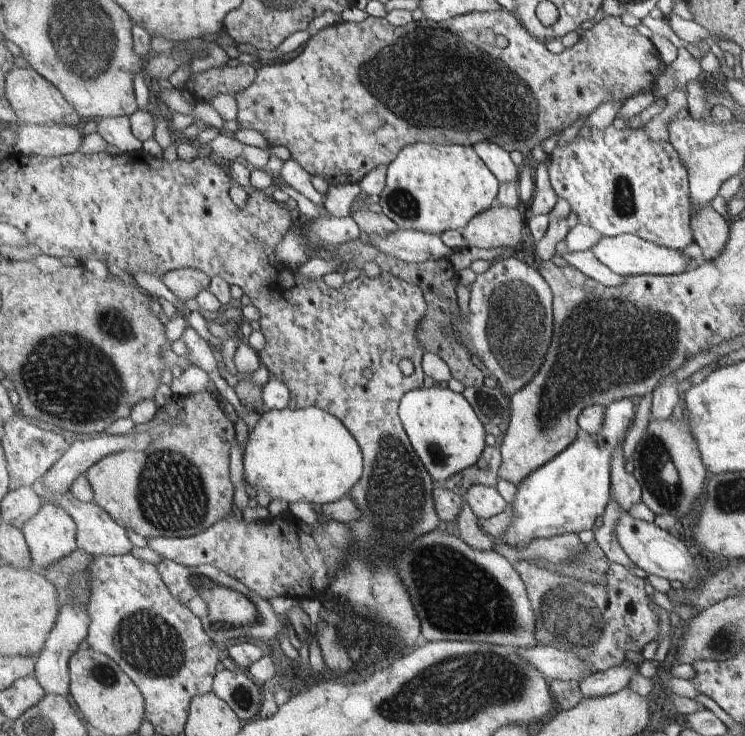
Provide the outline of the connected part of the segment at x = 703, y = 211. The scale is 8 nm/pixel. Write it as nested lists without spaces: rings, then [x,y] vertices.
[[[692,206],[692,228],[705,261],[717,260],[725,252],[729,226],[726,216],[713,206]]]

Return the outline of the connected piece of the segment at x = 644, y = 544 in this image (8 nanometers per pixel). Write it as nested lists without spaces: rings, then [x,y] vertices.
[[[625,511],[621,520],[617,522],[617,526],[615,526],[615,532],[617,532],[618,544],[621,544],[623,550],[639,566],[639,569],[649,575],[656,575],[671,582],[677,580],[687,586],[698,583],[697,563],[695,563],[693,554],[669,530],[664,530],[661,526],[657,526],[655,522],[651,524],[645,522],[645,520],[637,520]]]

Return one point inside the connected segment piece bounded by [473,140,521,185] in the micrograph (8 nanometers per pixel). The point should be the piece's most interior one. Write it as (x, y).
(497, 158)

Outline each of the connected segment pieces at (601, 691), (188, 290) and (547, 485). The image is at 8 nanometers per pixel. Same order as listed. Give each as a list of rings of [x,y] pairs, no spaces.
[[[623,663],[604,672],[597,672],[587,680],[583,680],[583,682],[580,682],[581,691],[584,698],[616,694],[623,688],[628,687],[628,684],[631,684],[631,680],[633,680],[633,676],[638,672],[638,666]]]
[[[191,268],[173,270],[163,281],[171,293],[183,301],[197,299],[212,284],[212,278],[203,270]]]
[[[632,398],[609,404],[599,434],[581,432],[567,450],[521,483],[514,502],[509,505],[508,530],[500,540],[519,549],[537,538],[591,531],[612,500],[613,456],[617,448],[624,446],[637,411],[636,401]]]

